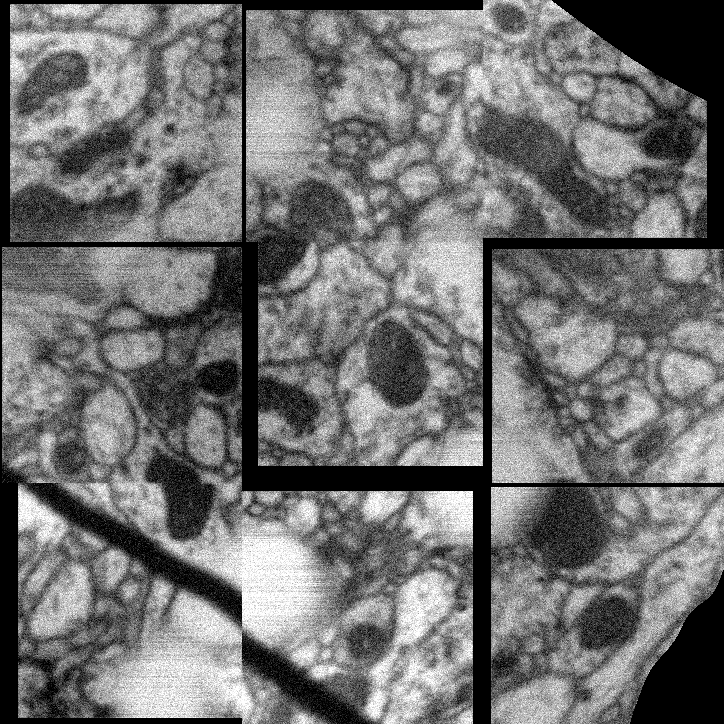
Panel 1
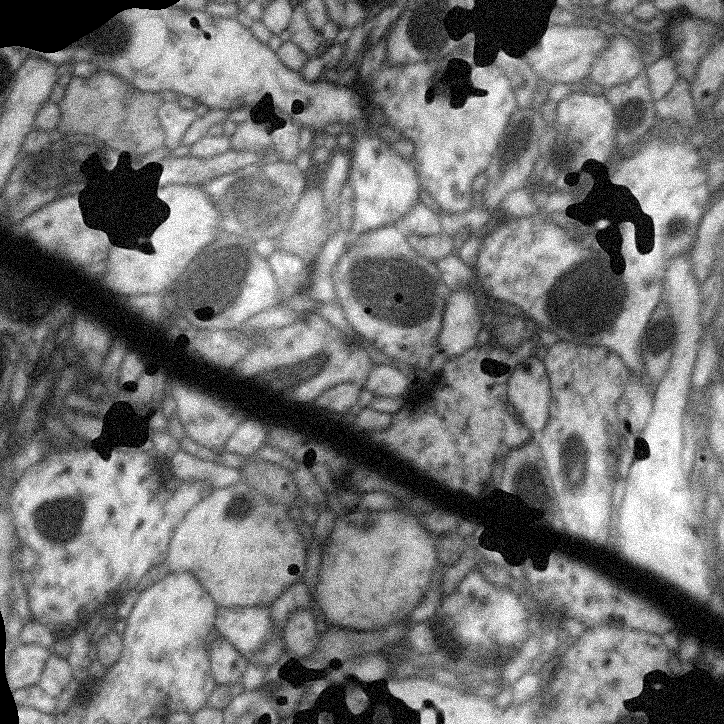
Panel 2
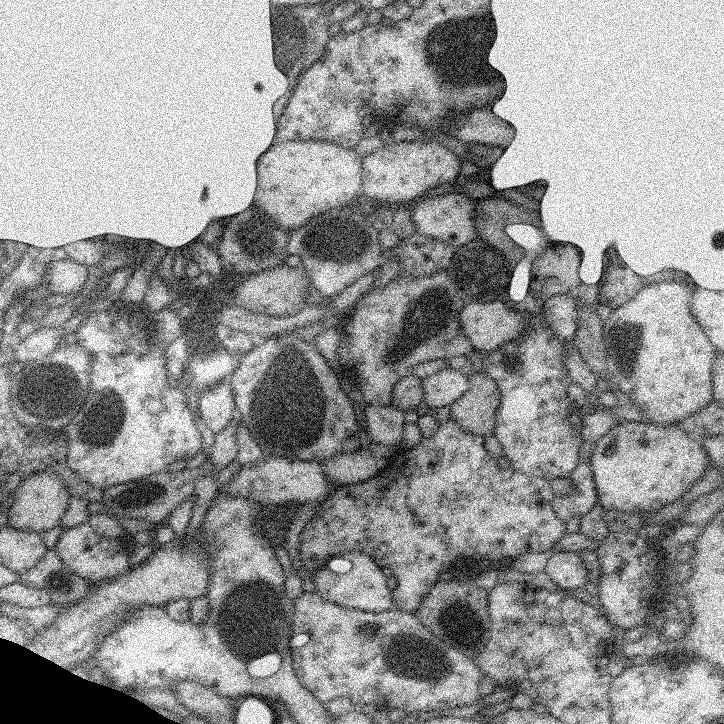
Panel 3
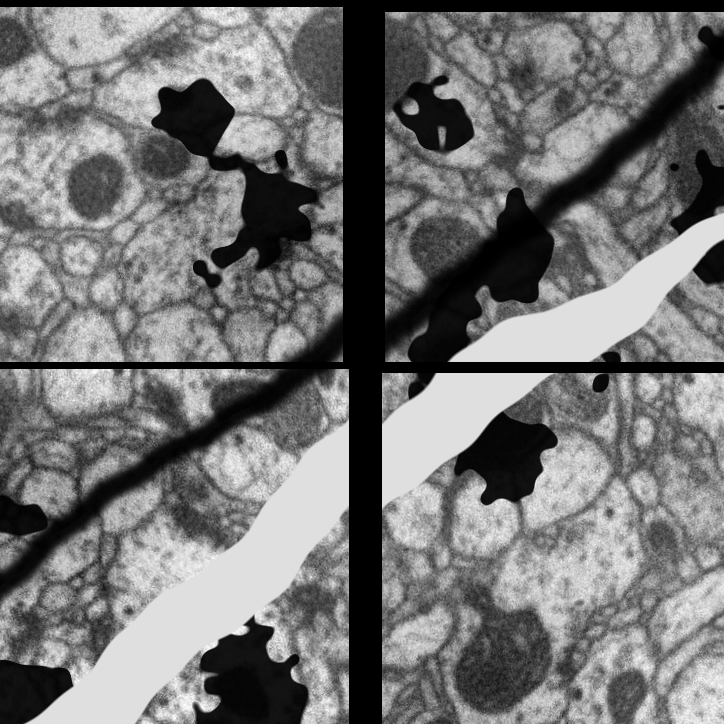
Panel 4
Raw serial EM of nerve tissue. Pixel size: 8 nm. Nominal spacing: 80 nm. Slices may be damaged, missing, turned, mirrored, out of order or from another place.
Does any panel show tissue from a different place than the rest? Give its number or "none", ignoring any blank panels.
none

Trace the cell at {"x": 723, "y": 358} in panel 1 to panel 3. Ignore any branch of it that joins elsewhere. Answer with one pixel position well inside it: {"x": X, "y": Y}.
{"x": 40, "y": 504}

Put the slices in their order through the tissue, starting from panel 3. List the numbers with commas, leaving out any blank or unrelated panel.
3, 2, 4, 1

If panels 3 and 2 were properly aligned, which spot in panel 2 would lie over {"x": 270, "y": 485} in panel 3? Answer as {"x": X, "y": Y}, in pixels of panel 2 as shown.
{"x": 472, "y": 294}

